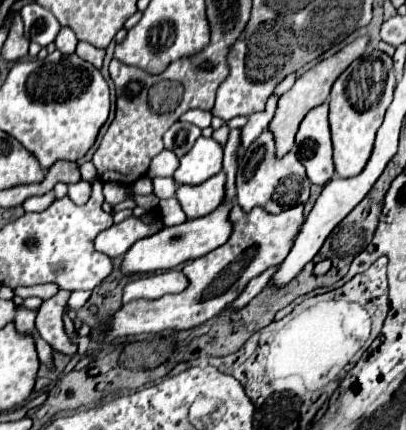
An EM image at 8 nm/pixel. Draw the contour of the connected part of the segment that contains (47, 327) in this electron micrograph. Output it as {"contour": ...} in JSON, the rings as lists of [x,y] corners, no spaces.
{"contour":[[[60,290],[52,298],[45,300],[37,310],[37,320],[35,320],[41,338],[47,340],[55,352],[61,352],[65,356],[73,356],[77,352],[77,342],[73,342],[67,336],[62,316],[59,314],[59,309],[64,309],[64,303],[70,295],[71,291]]]}

